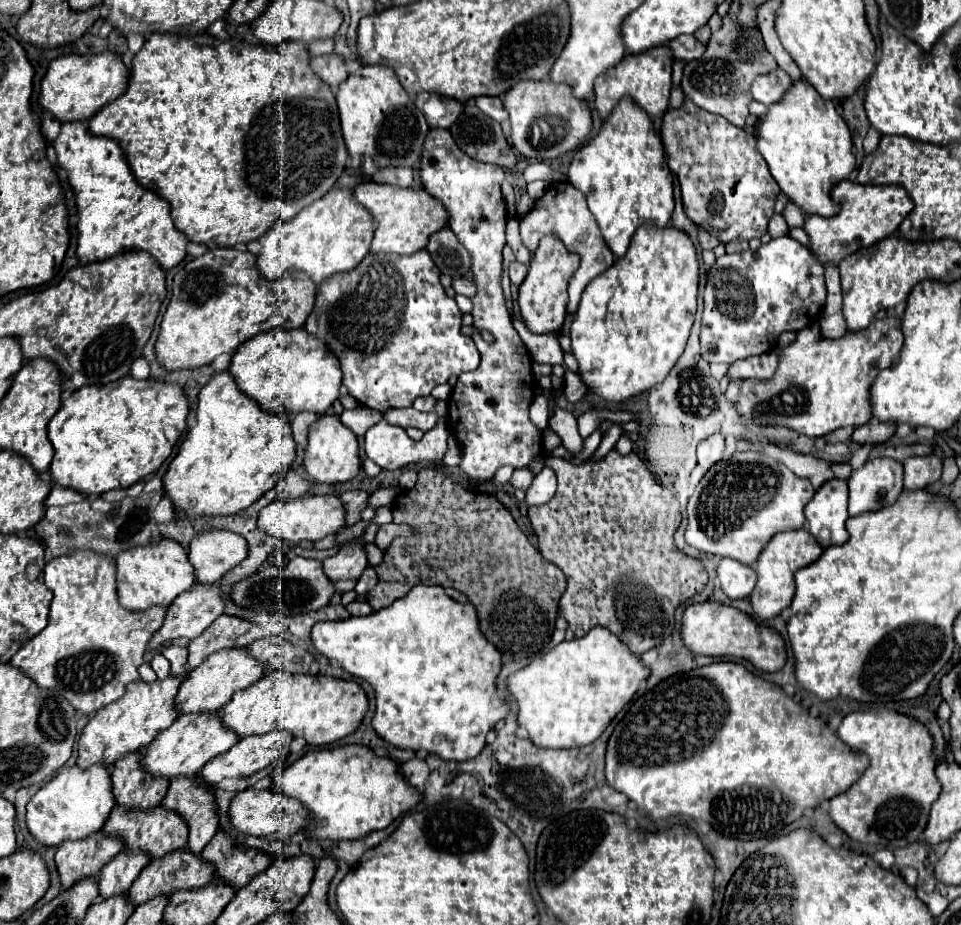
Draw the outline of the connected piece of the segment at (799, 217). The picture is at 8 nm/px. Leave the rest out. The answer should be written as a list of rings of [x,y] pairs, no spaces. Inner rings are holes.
[[[789,202],[789,204],[785,206],[783,218],[787,220],[787,224],[789,224],[791,228],[803,228],[803,224],[805,224],[805,214],[803,214],[801,208],[797,208],[793,202]]]

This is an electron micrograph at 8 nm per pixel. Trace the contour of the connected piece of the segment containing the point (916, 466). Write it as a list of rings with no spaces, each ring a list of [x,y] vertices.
[[[913,456],[903,462],[905,466],[905,488],[915,490],[929,486],[941,478],[943,462],[937,456]]]

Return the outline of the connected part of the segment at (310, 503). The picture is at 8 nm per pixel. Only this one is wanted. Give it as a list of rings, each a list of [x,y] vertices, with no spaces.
[[[305,494],[295,500],[273,500],[259,512],[259,530],[275,536],[279,540],[321,540],[329,534],[335,534],[345,524],[345,508],[338,496]]]

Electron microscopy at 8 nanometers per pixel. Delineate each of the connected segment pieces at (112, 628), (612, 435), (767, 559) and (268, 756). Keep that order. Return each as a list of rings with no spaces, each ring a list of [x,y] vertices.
[[[71,550],[65,556],[57,556],[49,560],[43,570],[45,586],[55,596],[51,602],[49,624],[37,636],[33,636],[27,644],[23,644],[21,650],[11,658],[11,664],[19,666],[25,674],[31,674],[31,678],[41,688],[63,692],[63,696],[67,696],[73,708],[83,714],[95,714],[101,706],[107,706],[113,700],[119,700],[127,684],[139,680],[137,668],[143,664],[145,648],[149,640],[153,638],[153,634],[161,628],[167,614],[167,606],[153,606],[145,612],[133,612],[133,610],[123,608],[117,600],[115,572],[117,568],[115,568],[113,556],[89,552],[89,550],[87,552]]]
[[[611,426],[611,428],[605,432],[603,442],[599,444],[599,448],[597,448],[597,452],[593,454],[591,460],[595,460],[595,458],[603,458],[603,454],[607,454],[609,450],[613,450],[615,444],[617,444],[617,440],[621,438],[621,434],[623,434],[623,428],[621,428],[621,426]]]
[[[805,528],[775,534],[771,538],[771,542],[765,546],[765,550],[759,554],[757,564],[755,564],[755,572],[757,572],[759,580],[757,580],[751,596],[749,596],[755,614],[763,620],[769,620],[769,618],[775,618],[783,608],[787,608],[795,596],[793,574],[799,568],[813,564],[821,556],[821,552],[823,552],[823,548],[815,540],[815,536],[811,536],[811,532]]]
[[[267,732],[263,736],[245,736],[241,738],[231,750],[227,750],[225,754],[219,754],[215,756],[211,762],[207,762],[201,770],[201,776],[211,784],[211,786],[217,786],[223,778],[237,778],[237,776],[251,776],[259,770],[263,770],[265,766],[269,766],[271,762],[279,760],[281,756],[287,756],[289,754],[289,744],[291,744],[293,736],[291,732]]]

